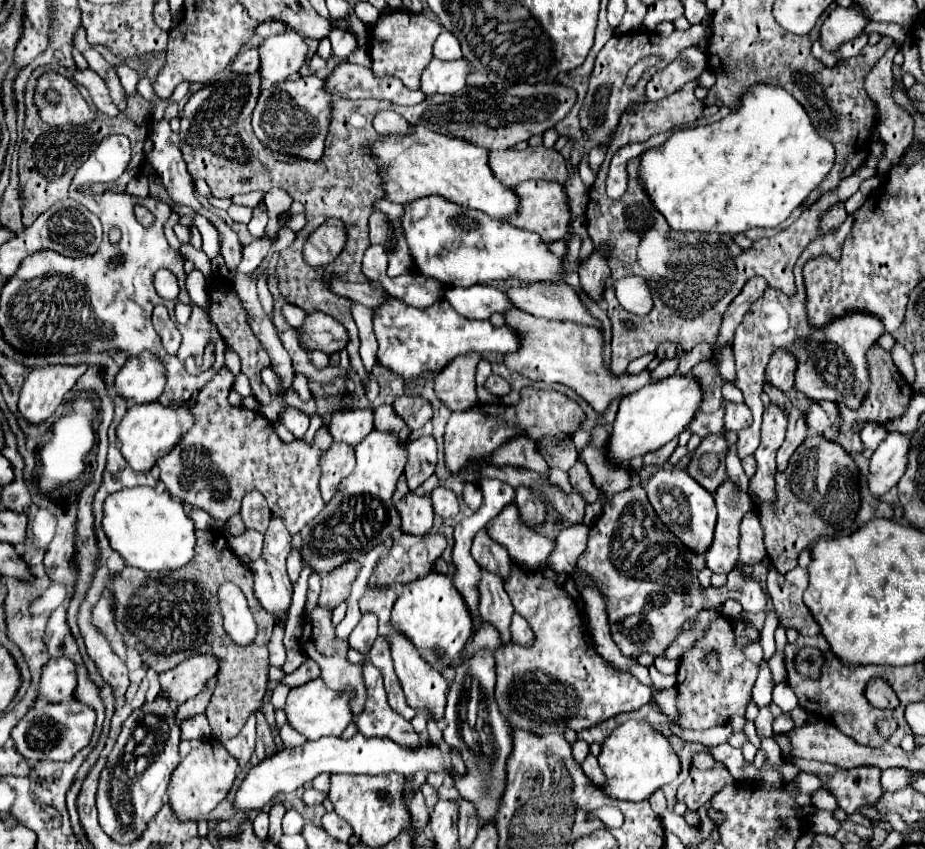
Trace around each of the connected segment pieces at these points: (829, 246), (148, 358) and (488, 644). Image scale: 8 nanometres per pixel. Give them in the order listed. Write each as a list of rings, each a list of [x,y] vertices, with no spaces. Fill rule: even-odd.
[[[848,215],[840,229],[818,236],[811,241],[806,251],[800,255],[794,269],[798,277],[798,293],[794,297],[788,297],[782,291],[768,287],[764,295],[758,301],[754,301],[754,305],[742,319],[740,327],[736,329],[736,335],[734,335],[736,379],[732,381],[732,385],[736,385],[744,393],[744,403],[750,407],[752,417],[754,417],[752,427],[742,429],[742,433],[738,433],[740,459],[744,459],[746,455],[752,455],[760,445],[760,427],[762,427],[762,413],[765,410],[760,399],[764,385],[764,369],[776,349],[786,349],[796,357],[798,365],[794,373],[796,377],[794,385],[798,385],[798,391],[806,393],[808,397],[834,401],[850,409],[858,409],[858,405],[862,405],[866,397],[866,391],[870,387],[866,351],[884,333],[882,321],[866,313],[848,313],[846,317],[834,317],[834,321],[828,321],[822,329],[810,327],[808,313],[806,313],[806,287],[804,287],[804,277],[802,277],[802,267],[813,257],[813,253],[817,253],[817,256],[825,253],[834,259],[840,257],[842,241],[848,237],[852,225],[854,225],[854,217]]]
[[[152,353],[128,359],[114,379],[118,395],[138,405],[156,401],[164,391],[164,383],[164,365]]]
[[[482,623],[480,631],[476,633],[476,637],[472,639],[472,651],[478,651],[478,649],[498,649],[498,631],[492,629],[492,625],[488,623]]]

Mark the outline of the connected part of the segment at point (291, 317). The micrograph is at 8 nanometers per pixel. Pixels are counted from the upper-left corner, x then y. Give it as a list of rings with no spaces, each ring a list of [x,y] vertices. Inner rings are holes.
[[[290,303],[284,305],[284,319],[286,319],[286,323],[292,325],[294,329],[298,329],[298,327],[302,325],[304,317],[306,317],[306,313],[300,311],[300,309],[296,309],[296,305],[290,305]]]

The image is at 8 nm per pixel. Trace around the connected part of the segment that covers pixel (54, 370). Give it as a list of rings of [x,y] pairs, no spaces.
[[[52,365],[34,369],[20,391],[18,411],[30,425],[44,423],[58,405],[64,403],[64,395],[76,385],[78,377],[86,373],[86,365]]]

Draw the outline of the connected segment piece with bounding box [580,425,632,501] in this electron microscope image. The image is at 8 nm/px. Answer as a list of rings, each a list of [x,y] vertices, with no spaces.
[[[596,425],[592,429],[590,443],[580,451],[580,461],[586,463],[594,485],[598,485],[598,489],[604,493],[604,499],[610,501],[610,497],[632,485],[632,477],[624,467],[616,467],[606,459],[606,439],[608,427]]]

